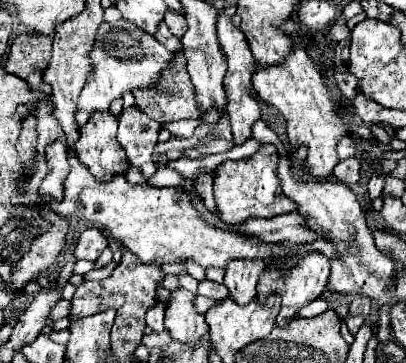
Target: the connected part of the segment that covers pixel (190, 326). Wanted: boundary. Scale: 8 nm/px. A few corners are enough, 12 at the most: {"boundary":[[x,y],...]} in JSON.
{"boundary":[[178,288],[166,308],[170,338],[192,346],[206,334],[194,294]]}

